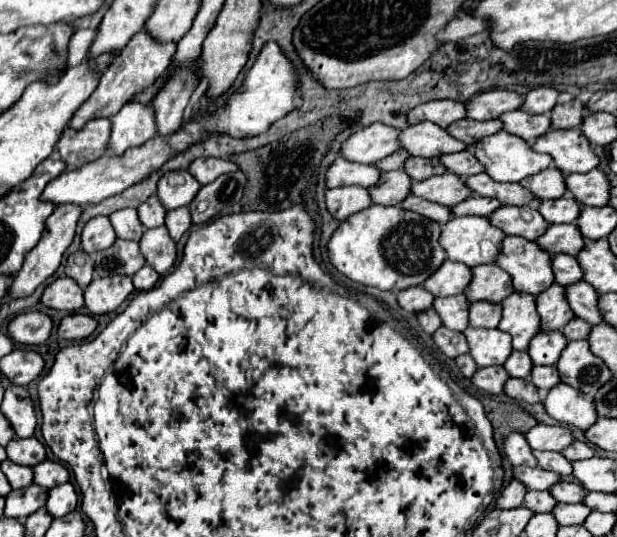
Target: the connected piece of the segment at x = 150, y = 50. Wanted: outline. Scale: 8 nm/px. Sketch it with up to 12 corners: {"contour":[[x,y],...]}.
{"contour":[[134,35],[76,111],[112,117],[168,69],[174,43]]}

